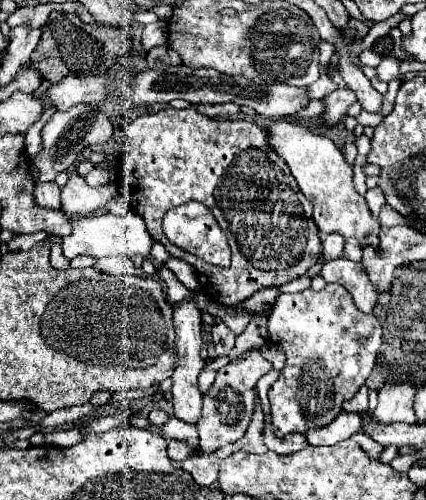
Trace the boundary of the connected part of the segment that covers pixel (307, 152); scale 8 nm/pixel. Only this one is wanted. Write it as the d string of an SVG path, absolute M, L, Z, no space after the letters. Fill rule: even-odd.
M275 121L271 125L265 127L267 131L267 137L269 137L269 145L273 147L273 151L287 163L291 175L297 179L299 183L299 189L303 191L303 195L313 203L313 219L319 227L319 231L323 233L339 233L343 235L345 239L349 237L357 237L359 243L365 247L365 245L371 245L371 247L377 247L379 245L379 221L375 221L371 217L371 211L367 207L367 201L365 197L361 197L355 187L353 187L353 169L345 163L343 159L343 153L341 149L325 135L317 135L313 131L309 131L307 127L303 125L293 125L291 121Z

